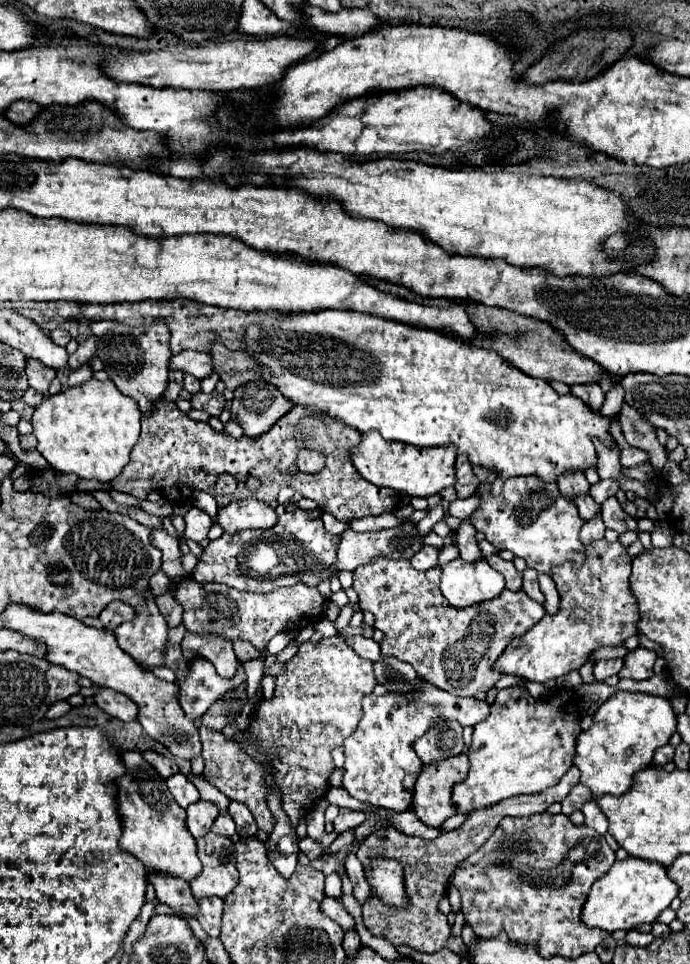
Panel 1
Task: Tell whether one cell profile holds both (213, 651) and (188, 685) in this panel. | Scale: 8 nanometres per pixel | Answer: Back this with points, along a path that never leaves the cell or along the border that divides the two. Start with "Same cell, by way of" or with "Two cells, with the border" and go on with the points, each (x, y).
Two cells, with the border (187, 662), (190, 662), (193, 656), (202, 656), (214, 665), (220, 677), (228, 679), (231, 679), (236, 674), (241, 662)

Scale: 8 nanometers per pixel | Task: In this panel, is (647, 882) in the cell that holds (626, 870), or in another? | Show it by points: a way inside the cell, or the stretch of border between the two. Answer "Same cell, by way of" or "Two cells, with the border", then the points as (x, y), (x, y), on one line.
Same cell, by way of (643, 867)

